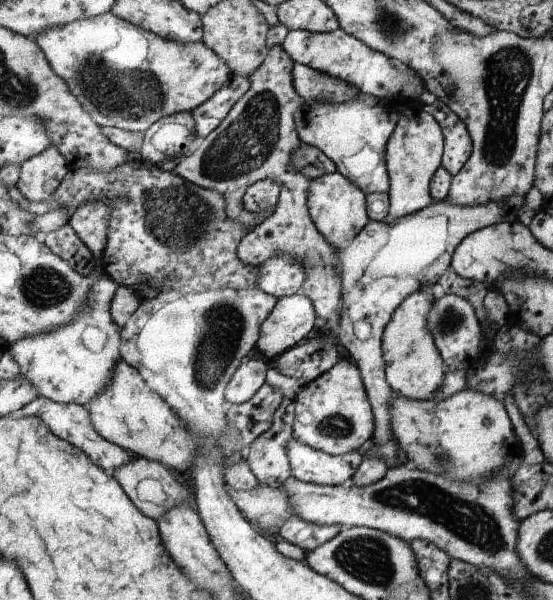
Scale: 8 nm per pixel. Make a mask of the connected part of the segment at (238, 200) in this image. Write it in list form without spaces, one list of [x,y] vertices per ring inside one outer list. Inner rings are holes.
[[[277,44],[271,48],[268,60],[251,76],[252,86],[245,98],[237,102],[237,105],[229,112],[228,118],[212,133],[205,138],[191,155],[185,157],[175,170],[188,182],[197,184],[217,192],[232,203],[228,209],[228,218],[231,219],[236,209],[244,207],[244,196],[248,189],[258,181],[272,179],[281,186],[279,202],[271,216],[261,224],[254,227],[243,237],[237,248],[238,258],[241,258],[243,266],[263,265],[267,260],[279,254],[289,254],[297,257],[306,267],[307,279],[302,287],[302,293],[312,300],[316,308],[316,316],[323,319],[328,327],[327,334],[305,342],[302,346],[295,346],[288,352],[281,354],[270,362],[271,367],[281,375],[294,379],[303,379],[306,384],[314,382],[339,363],[339,338],[337,336],[342,320],[340,316],[342,281],[340,278],[340,261],[336,256],[336,248],[333,247],[323,234],[317,229],[308,206],[308,189],[313,179],[306,178],[296,167],[293,167],[292,158],[296,157],[296,151],[302,147],[303,140],[299,132],[297,110],[302,106],[303,99],[297,93],[292,76],[294,61],[291,55],[285,51],[283,44]]]

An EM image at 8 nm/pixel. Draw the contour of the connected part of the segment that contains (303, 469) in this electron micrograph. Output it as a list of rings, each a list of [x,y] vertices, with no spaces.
[[[295,436],[288,443],[288,458],[292,464],[292,477],[333,487],[352,478],[364,462],[359,451],[332,456],[300,442]]]

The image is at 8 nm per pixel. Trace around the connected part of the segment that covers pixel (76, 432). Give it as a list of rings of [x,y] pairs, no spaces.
[[[39,396],[28,406],[11,416],[11,418],[15,419],[24,417],[39,418],[58,438],[64,439],[66,442],[71,443],[72,446],[84,451],[96,466],[105,469],[107,472],[119,469],[133,459],[133,455],[129,451],[125,451],[109,440],[103,439],[96,432],[88,407],[76,403],[57,403],[49,398]]]

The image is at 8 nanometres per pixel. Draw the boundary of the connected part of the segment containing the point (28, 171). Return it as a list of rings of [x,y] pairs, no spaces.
[[[52,147],[23,164],[15,190],[29,201],[44,202],[61,187],[69,172],[65,156]]]

